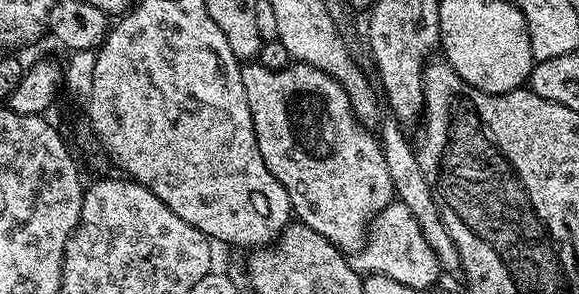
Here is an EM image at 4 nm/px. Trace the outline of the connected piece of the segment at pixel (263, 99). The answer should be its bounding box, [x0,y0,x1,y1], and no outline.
[240,61,396,251]

